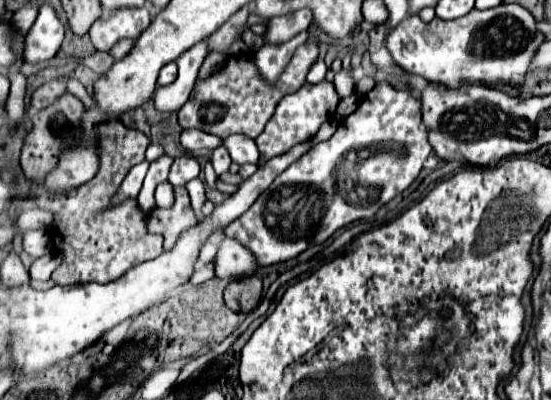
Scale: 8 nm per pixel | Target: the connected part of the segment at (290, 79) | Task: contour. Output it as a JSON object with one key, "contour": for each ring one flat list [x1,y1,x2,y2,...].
{"contour":[[307,42,301,48,297,48,295,56,291,58,289,66,285,68,285,72,281,74,277,84,269,84,259,76,249,54,231,56,217,74,195,84,187,104,183,104,181,110,177,112,181,128,185,128,185,130,199,128,199,130,219,136,221,140,225,140,231,134,245,134,249,138,257,138,263,132,265,124,271,120,277,102,285,94,297,92,299,84,305,82,305,76,307,76,311,64,317,60,317,54,319,54,319,50,317,50,315,42]]}

